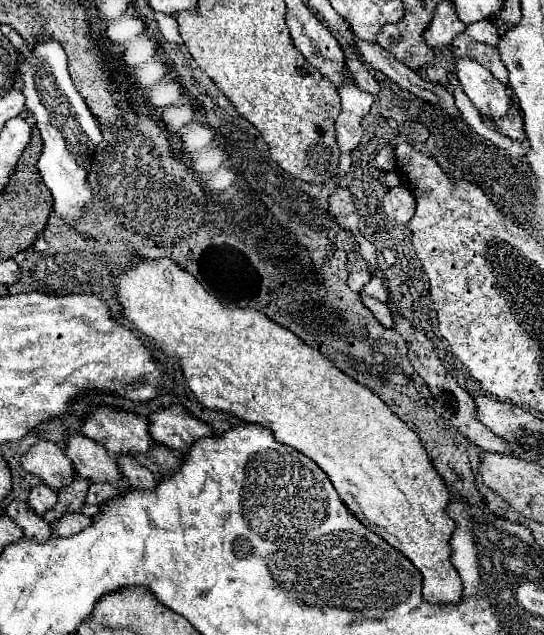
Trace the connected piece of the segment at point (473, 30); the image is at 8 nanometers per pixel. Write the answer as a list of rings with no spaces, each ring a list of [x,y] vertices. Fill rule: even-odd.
[[[482,20],[482,22],[474,22],[474,24],[468,24],[466,26],[466,34],[478,42],[486,42],[486,44],[492,44],[496,46],[498,44],[498,30],[496,26],[490,22],[490,20]]]

